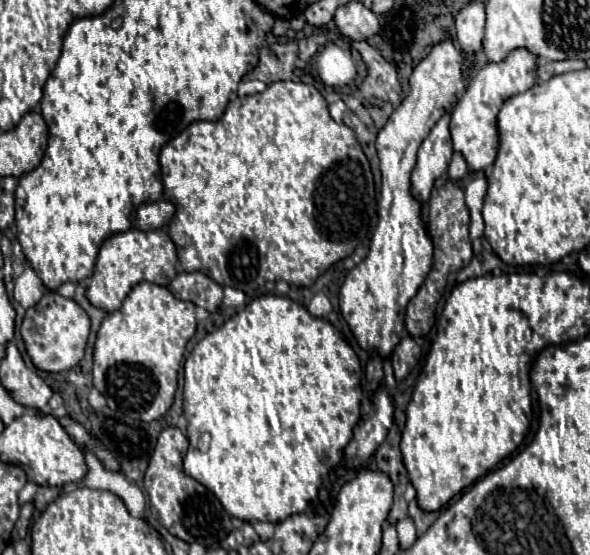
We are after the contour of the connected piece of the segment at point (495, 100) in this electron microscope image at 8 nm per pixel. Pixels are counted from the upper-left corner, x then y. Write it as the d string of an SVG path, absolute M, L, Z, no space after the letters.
M512 51L502 63L488 63L484 65L474 77L470 79L466 93L458 99L456 107L450 115L450 135L454 151L460 153L470 171L486 171L496 157L498 149L498 129L496 129L496 115L502 103L518 93L524 93L536 83L536 59L530 51Z

